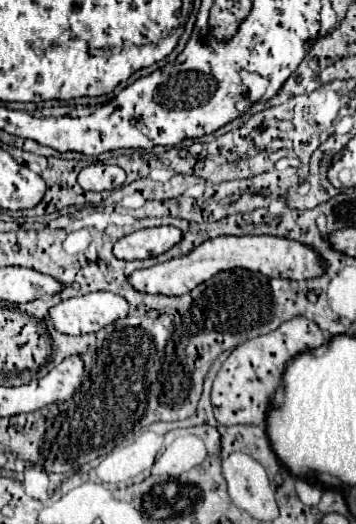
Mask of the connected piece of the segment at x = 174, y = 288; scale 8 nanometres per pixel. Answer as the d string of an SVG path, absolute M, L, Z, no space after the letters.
M219 236L203 242L193 252L181 258L173 258L163 264L155 264L145 270L137 270L129 276L129 282L135 290L147 294L165 294L165 296L181 296L193 290L197 284L209 280L213 274L231 268L245 268L253 272L261 272L269 278L291 278L291 280L307 280L317 278L325 272L325 260L317 250L307 244L279 238L279 236Z

